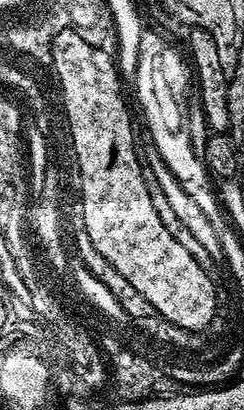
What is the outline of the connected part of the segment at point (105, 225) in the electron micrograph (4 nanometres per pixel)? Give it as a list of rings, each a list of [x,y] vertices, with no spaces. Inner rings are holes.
[[[60,27],[58,29],[58,31],[56,31],[54,33],[54,35],[52,35],[50,37],[49,47],[51,49],[50,67],[52,69],[55,68],[56,74],[59,75],[58,91],[66,97],[67,107],[70,108],[70,113],[71,113],[71,124],[74,124],[76,156],[77,156],[77,161],[79,161],[79,163],[80,163],[80,193],[81,193],[81,198],[83,198],[83,209],[81,209],[81,215],[84,218],[85,230],[87,230],[88,234],[89,234],[89,241],[93,242],[93,246],[95,246],[97,248],[97,252],[100,253],[102,255],[102,257],[104,257],[106,259],[106,261],[108,261],[110,263],[110,265],[112,265],[114,267],[114,269],[116,269],[118,271],[118,273],[120,273],[122,275],[122,277],[124,277],[126,279],[126,281],[128,281],[130,283],[130,285],[132,285],[134,287],[134,289],[136,289],[138,291],[138,293],[143,294],[145,296],[145,298],[147,298],[149,300],[149,302],[151,302],[153,304],[153,306],[155,307],[156,313],[158,313],[158,315],[160,317],[163,317],[163,319],[167,320],[168,323],[175,324],[175,325],[177,325],[177,327],[183,328],[184,331],[186,331],[188,334],[194,334],[194,332],[199,332],[202,330],[202,328],[203,328],[203,330],[210,329],[211,321],[215,317],[215,308],[216,308],[216,302],[212,299],[212,293],[214,291],[213,282],[210,281],[210,278],[209,278],[208,274],[206,273],[206,271],[203,269],[203,267],[201,265],[199,265],[199,263],[197,262],[197,258],[191,257],[191,255],[188,254],[188,252],[186,252],[185,246],[181,246],[181,242],[177,242],[173,238],[173,234],[169,234],[169,230],[165,230],[164,224],[161,223],[161,217],[157,215],[157,209],[155,209],[153,207],[153,201],[151,201],[151,199],[149,199],[149,190],[145,190],[145,178],[141,178],[141,170],[143,169],[144,165],[141,163],[141,156],[140,156],[140,153],[137,151],[137,144],[136,144],[136,148],[135,148],[135,132],[133,129],[131,129],[131,116],[129,113],[127,113],[126,102],[123,101],[123,92],[122,91],[124,91],[124,89],[121,87],[119,70],[118,70],[118,67],[116,65],[116,61],[113,59],[112,53],[110,51],[108,51],[108,49],[105,49],[103,47],[99,47],[97,45],[91,44],[90,39],[88,39],[88,37],[86,35],[83,35],[83,34],[75,31],[72,27]]]

